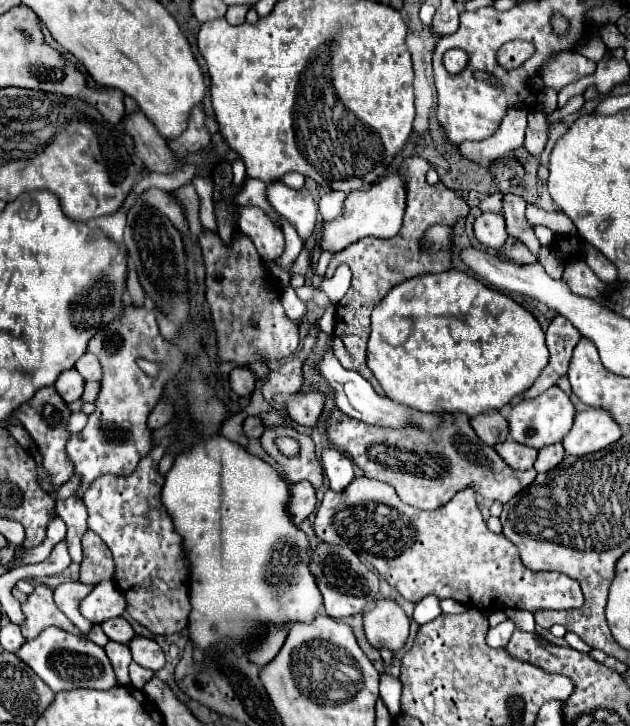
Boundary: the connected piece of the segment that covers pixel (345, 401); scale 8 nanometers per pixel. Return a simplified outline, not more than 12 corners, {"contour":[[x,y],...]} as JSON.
{"contour":[[331,350],[315,364],[335,392],[335,406],[365,424],[423,430],[439,426],[423,414],[379,396]]}

